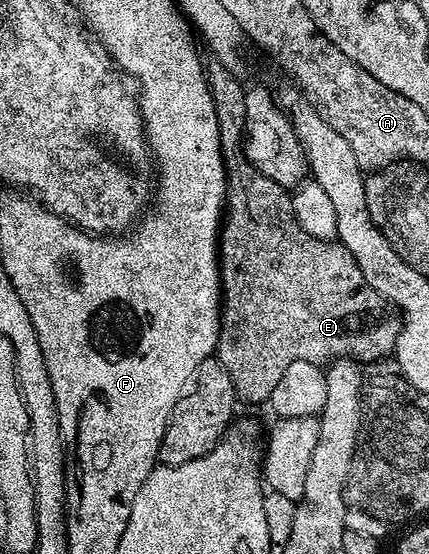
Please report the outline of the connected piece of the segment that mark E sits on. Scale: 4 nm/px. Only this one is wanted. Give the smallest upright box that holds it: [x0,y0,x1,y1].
[207,60,401,403]

